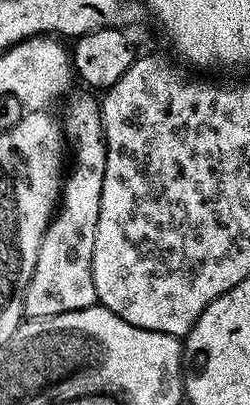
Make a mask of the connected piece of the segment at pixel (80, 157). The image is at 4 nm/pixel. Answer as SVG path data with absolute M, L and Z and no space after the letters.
M73 106L69 110L69 119L63 122L64 133L77 138L73 142L73 167L70 170L68 167L64 175L59 205L41 238L37 263L25 289L23 314L26 319L55 316L98 305L93 253L105 175L105 143L98 138L101 134L98 115L88 114L87 107Z

